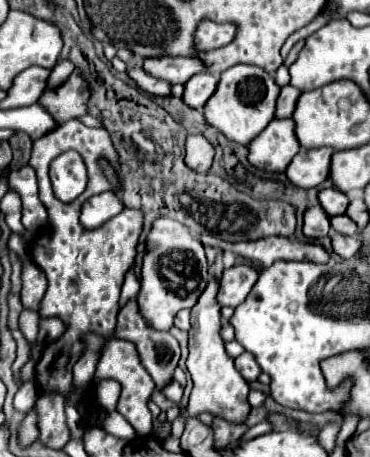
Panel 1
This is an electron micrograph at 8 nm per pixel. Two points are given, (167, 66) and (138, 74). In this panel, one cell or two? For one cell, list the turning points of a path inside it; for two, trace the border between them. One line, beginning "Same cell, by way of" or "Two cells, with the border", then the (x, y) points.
Two cells, with the border (143, 67), (143, 69), (146, 69), (150, 74), (153, 74), (156, 78), (164, 79), (165, 81), (168, 81), (172, 84)

